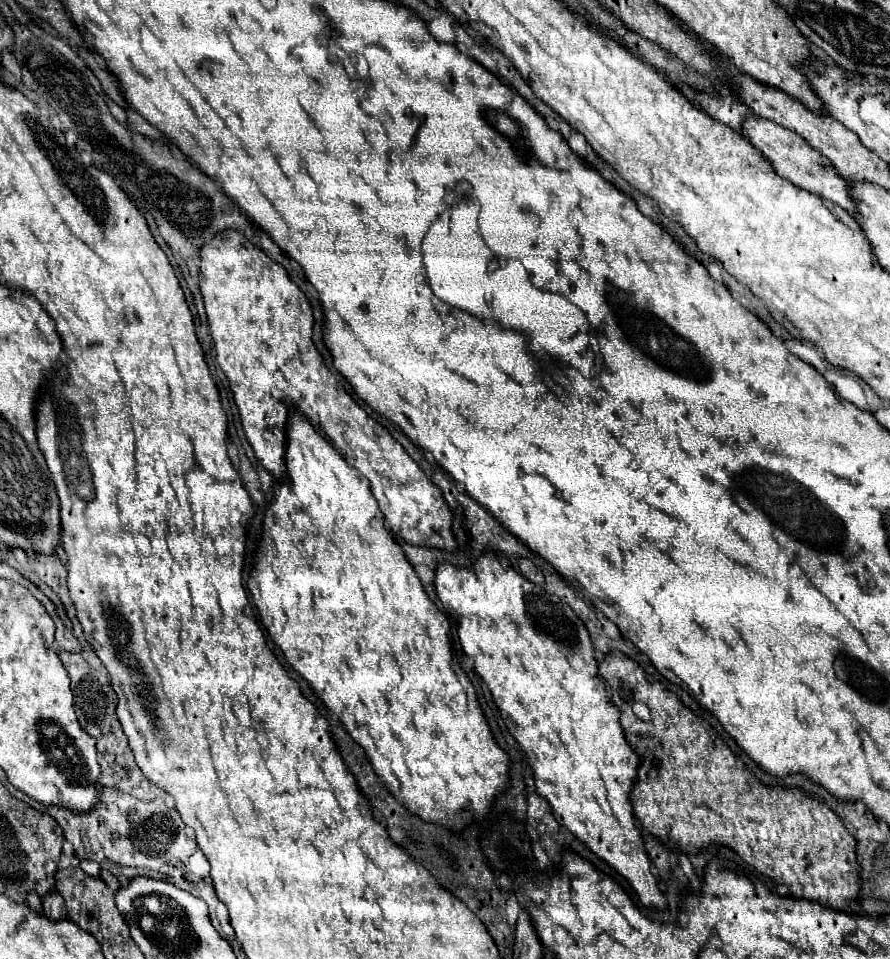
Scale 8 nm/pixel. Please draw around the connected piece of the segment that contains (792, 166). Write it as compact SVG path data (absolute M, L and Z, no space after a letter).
M748 116L748 120L744 122L744 134L762 154L766 154L766 158L772 162L774 170L782 178L794 182L796 186L800 186L804 190L810 190L814 194L820 194L820 196L836 202L838 206L842 206L850 214L856 210L856 202L852 198L850 184L836 172L832 162L826 156L822 156L818 150L808 146L808 142L804 138L778 126L776 122L768 122L766 118L758 118L758 116Z

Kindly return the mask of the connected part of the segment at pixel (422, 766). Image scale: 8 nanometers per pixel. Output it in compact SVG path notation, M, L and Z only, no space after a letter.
M290 410L288 418L288 446L286 446L286 466L288 478L276 480L274 484L274 500L268 502L264 514L264 534L258 546L258 554L254 558L254 570L248 580L248 590L252 600L258 608L260 620L266 626L272 642L284 652L286 662L310 684L310 688L322 698L322 702L342 720L348 734L360 744L370 760L376 776L384 782L388 792L400 800L406 810L424 822L432 822L444 826L456 834L460 834L473 821L485 820L496 796L502 794L510 784L510 756L496 744L490 726L484 718L484 712L478 704L476 690L468 680L466 672L460 668L455 652L450 646L450 622L438 610L434 602L430 602L428 594L424 592L418 574L414 572L412 564L406 560L404 550L394 540L392 532L384 524L384 516L378 508L376 498L370 494L370 482L352 468L336 450L334 446L322 438L312 424L298 412Z

